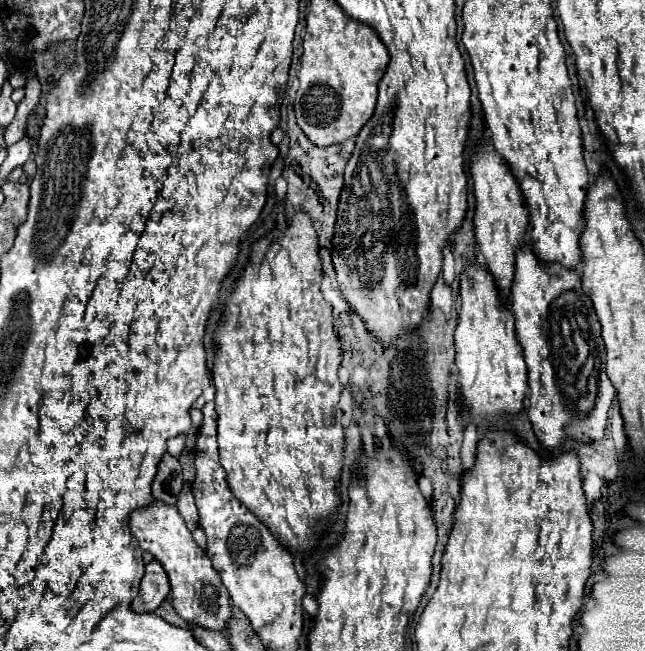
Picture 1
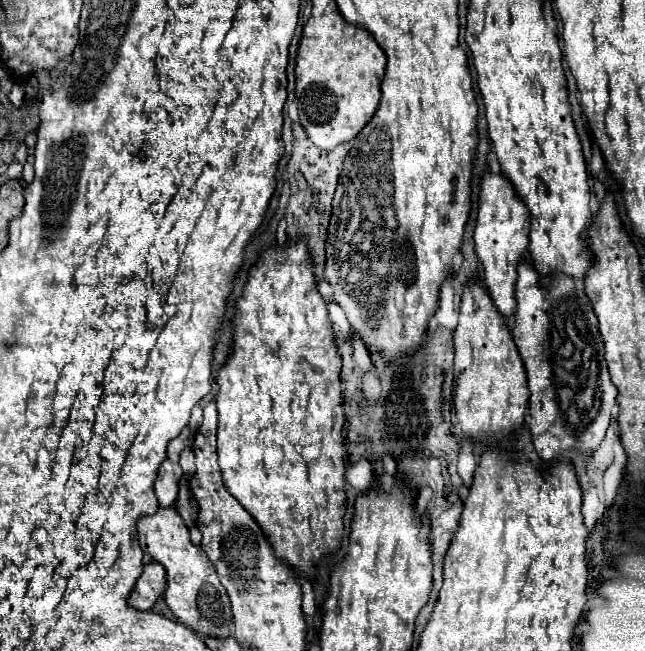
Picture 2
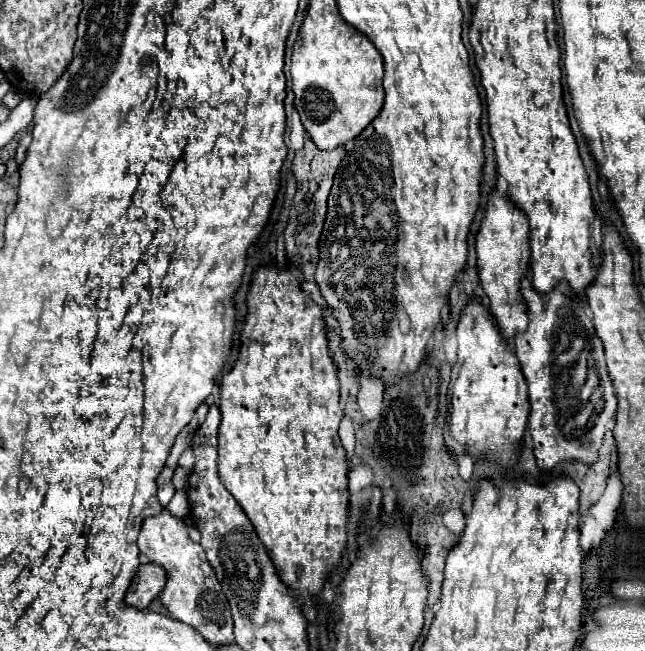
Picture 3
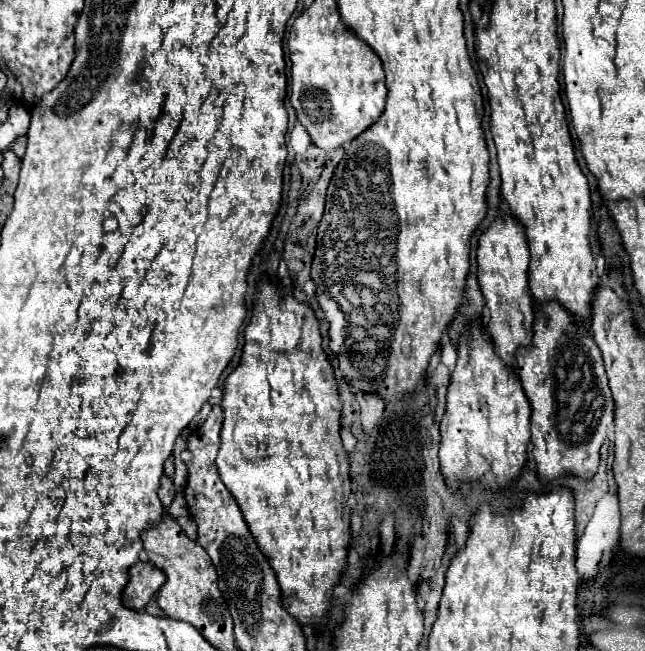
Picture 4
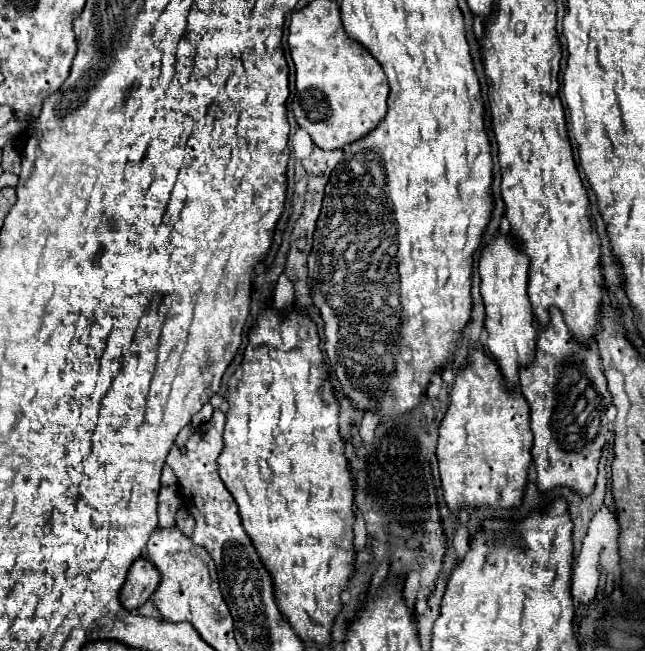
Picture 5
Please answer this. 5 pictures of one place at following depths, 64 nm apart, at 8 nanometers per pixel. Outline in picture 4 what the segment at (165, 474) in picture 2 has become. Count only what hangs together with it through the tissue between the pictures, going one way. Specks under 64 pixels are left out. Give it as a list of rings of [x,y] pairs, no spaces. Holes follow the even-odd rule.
[[[162,476],[162,484],[160,484],[160,490],[158,490],[158,498],[160,498],[160,502],[162,502],[162,506],[164,506],[164,514],[166,514],[166,510],[168,510],[170,504],[172,504],[172,500],[176,498],[176,488],[174,488],[174,484],[172,484],[172,478]]]

